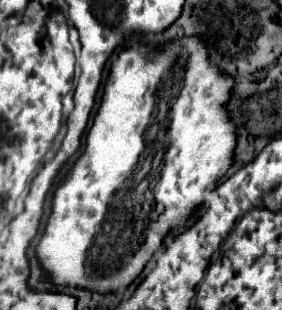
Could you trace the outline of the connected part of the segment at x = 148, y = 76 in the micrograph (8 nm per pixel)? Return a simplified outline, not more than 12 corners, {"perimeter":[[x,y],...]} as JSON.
{"perimeter":[[200,41],[134,45],[56,187],[56,283],[130,285],[232,165]]}

